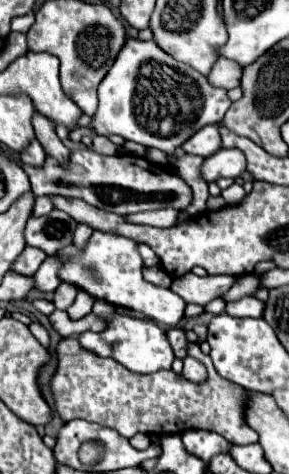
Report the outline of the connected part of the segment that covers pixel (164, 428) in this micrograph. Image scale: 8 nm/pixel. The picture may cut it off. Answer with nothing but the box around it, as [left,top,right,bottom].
[51,338,257,444]

